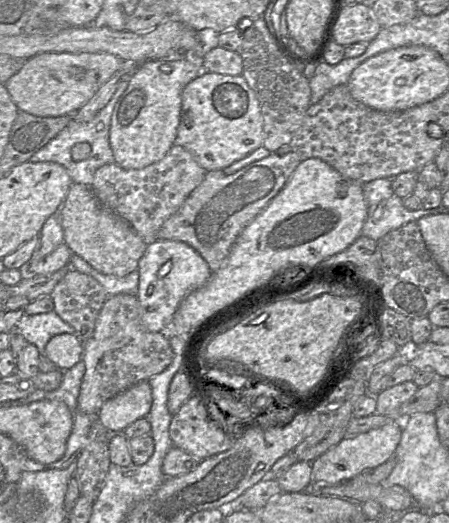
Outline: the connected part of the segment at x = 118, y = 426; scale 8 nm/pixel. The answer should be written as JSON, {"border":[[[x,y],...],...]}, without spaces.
{"border":[[[142,381],[107,400],[97,418],[109,431],[122,433],[136,420],[145,418],[151,406],[151,386],[148,381]]]}

